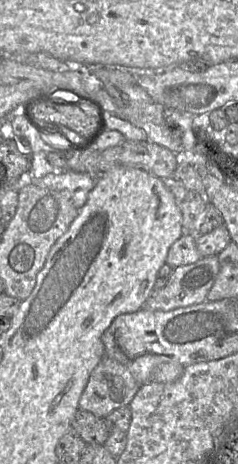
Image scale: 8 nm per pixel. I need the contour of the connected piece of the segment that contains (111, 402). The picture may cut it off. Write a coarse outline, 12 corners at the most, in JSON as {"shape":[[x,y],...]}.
{"shape":[[104,356],[79,409],[104,419],[129,406],[139,387]]}

